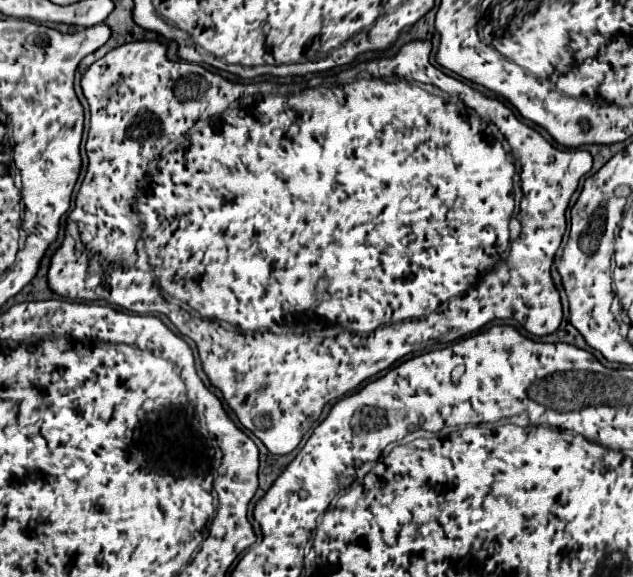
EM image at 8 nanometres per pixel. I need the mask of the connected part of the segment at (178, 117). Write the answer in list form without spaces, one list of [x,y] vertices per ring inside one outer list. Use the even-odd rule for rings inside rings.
[[[420,39],[410,41],[410,43],[402,45],[400,51],[388,59],[380,57],[380,59],[372,59],[372,61],[354,65],[352,71],[368,73],[366,77],[356,75],[356,79],[350,79],[350,71],[344,71],[344,73],[340,73],[340,79],[336,79],[336,83],[326,83],[326,85],[320,85],[314,89],[304,89],[300,93],[292,93],[292,95],[262,95],[262,93],[254,95],[252,87],[224,79],[224,77],[208,71],[202,65],[172,63],[168,59],[168,45],[164,45],[160,41],[136,41],[136,43],[124,43],[116,49],[112,49],[102,59],[94,61],[86,69],[86,73],[82,75],[82,81],[80,81],[84,97],[90,105],[90,115],[92,115],[88,141],[86,141],[88,173],[80,185],[80,191],[76,195],[76,207],[68,215],[68,221],[74,221],[78,225],[82,245],[86,247],[88,253],[76,251],[74,245],[58,247],[50,259],[48,287],[56,295],[66,297],[66,299],[106,301],[106,303],[118,305],[118,307],[134,311],[134,313],[164,313],[164,315],[168,315],[170,323],[182,335],[188,335],[196,343],[200,363],[202,363],[204,373],[210,379],[210,385],[214,385],[216,389],[222,391],[226,403],[236,413],[238,421],[246,429],[250,429],[266,445],[266,449],[270,453],[276,453],[276,455],[290,453],[298,447],[304,433],[320,417],[326,403],[330,403],[332,399],[340,399],[346,393],[354,391],[362,381],[392,367],[392,363],[414,353],[426,341],[434,341],[438,345],[450,345],[470,333],[484,329],[492,321],[506,321],[506,319],[518,321],[528,333],[538,335],[538,337],[554,333],[562,321],[562,303],[560,303],[558,291],[552,285],[550,267],[552,267],[554,253],[560,247],[562,235],[566,231],[564,213],[568,209],[572,193],[578,187],[578,181],[592,169],[592,155],[582,149],[552,147],[538,131],[534,131],[526,123],[518,121],[516,115],[500,99],[486,97],[480,91],[472,89],[470,85],[462,83],[460,79],[454,79],[454,77],[442,73],[440,69],[436,69],[434,65],[430,65],[430,61],[428,61],[430,49],[432,49],[432,43],[428,43],[428,41],[420,41]],[[390,75],[396,75],[402,79],[386,79]],[[428,83],[432,83],[434,87],[440,87],[440,91],[444,91],[444,95],[430,93],[424,87]],[[488,123],[494,123],[500,129],[500,133],[510,143],[510,151],[512,151],[514,159],[522,163],[522,171],[520,171],[522,185],[520,187],[522,187],[524,195],[522,195],[520,213],[518,213],[518,219],[522,223],[522,235],[510,245],[510,253],[504,259],[504,263],[498,263],[498,261],[502,259],[502,253],[506,251],[506,247],[510,243],[508,225],[510,225],[512,211],[514,211],[512,177],[516,173],[516,165],[514,165],[514,161],[510,161],[508,151],[504,149],[502,141],[496,139],[496,135],[492,133]],[[134,195],[136,195],[134,207],[136,207],[140,219],[136,215],[136,211],[132,211]],[[141,232],[144,251],[148,255],[148,265],[154,271],[156,285],[166,295],[190,305],[202,318],[196,316],[192,319],[192,311],[184,311],[182,307],[168,303],[156,289],[152,275],[138,273],[134,263],[136,261],[136,245],[141,237]],[[90,255],[98,255],[102,259],[102,271],[110,269],[110,275],[106,275],[106,277],[102,277],[100,273],[90,275],[88,273],[88,257]],[[217,321],[228,323],[230,329],[222,329]]]

